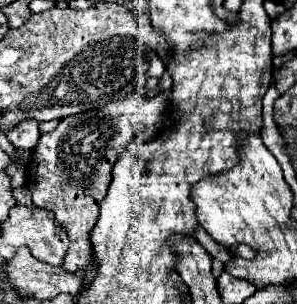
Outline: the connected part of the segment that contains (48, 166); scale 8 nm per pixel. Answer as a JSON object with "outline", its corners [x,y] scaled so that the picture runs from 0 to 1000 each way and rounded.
{"outline":[[[455,299],[434,313],[434,326],[360,339],[347,359],[232,378],[199,398],[178,438],[138,444],[125,484],[111,490],[91,543],[91,615],[111,641],[111,668],[178,694],[192,734],[226,747],[236,806],[212,872],[226,891],[286,885],[286,944],[300,938],[300,918],[313,918],[303,766],[333,720],[340,655],[360,641],[360,615],[374,602],[374,549],[448,451],[515,444],[515,431],[529,431],[556,326],[562,306],[488,319],[481,306]]]}

